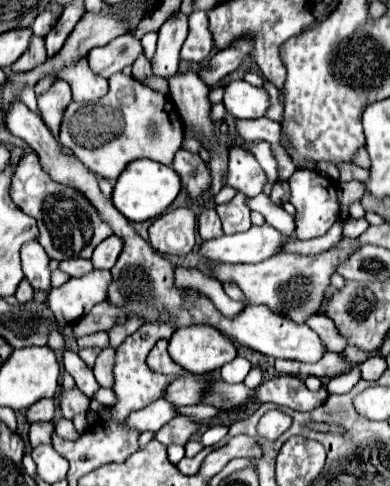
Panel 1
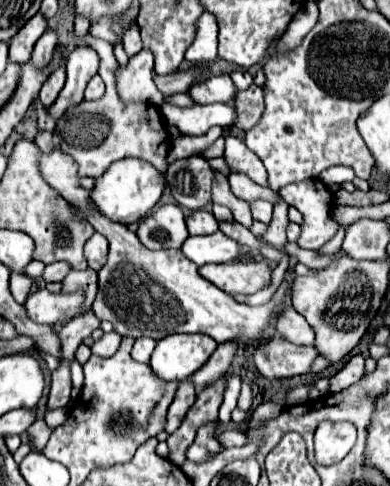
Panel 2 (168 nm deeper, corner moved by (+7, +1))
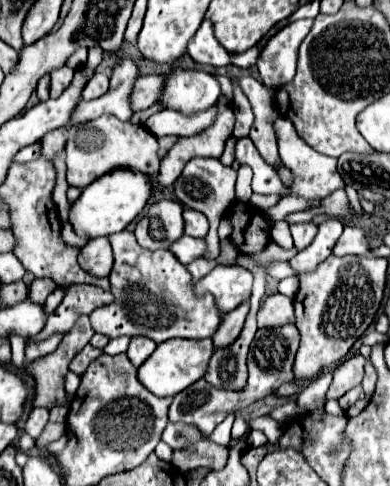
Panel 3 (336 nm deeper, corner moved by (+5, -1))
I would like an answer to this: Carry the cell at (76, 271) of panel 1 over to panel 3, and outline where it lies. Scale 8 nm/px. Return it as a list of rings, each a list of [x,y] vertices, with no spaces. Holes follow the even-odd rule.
[[[35,278],[33,284],[29,286],[29,298],[31,298],[33,302],[43,304],[45,298],[47,298],[55,288],[57,288],[57,284],[55,284],[51,278]]]

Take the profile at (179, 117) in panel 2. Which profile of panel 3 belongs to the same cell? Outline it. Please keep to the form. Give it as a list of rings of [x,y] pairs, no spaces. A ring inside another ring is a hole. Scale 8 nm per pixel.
[[[217,104],[207,108],[207,110],[201,110],[201,112],[195,112],[195,114],[183,114],[183,112],[177,112],[177,110],[163,110],[155,116],[151,116],[145,126],[147,130],[151,130],[157,138],[161,136],[181,136],[181,138],[187,138],[191,134],[199,134],[203,130],[207,130],[207,126],[211,126],[217,118]]]

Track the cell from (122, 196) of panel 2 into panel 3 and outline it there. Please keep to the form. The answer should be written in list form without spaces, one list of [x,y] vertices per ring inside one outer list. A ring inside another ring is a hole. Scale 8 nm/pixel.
[[[113,170],[111,174],[105,174],[103,178],[95,180],[91,186],[83,188],[83,194],[71,206],[69,220],[75,232],[87,238],[121,232],[127,228],[127,224],[131,224],[141,214],[141,210],[151,198],[151,192],[153,186],[147,174],[139,174],[137,170]]]

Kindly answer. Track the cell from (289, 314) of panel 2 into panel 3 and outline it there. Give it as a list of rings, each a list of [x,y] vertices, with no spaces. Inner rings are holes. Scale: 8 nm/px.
[[[271,294],[257,314],[259,328],[275,328],[285,324],[295,324],[295,308],[293,300],[283,294]]]

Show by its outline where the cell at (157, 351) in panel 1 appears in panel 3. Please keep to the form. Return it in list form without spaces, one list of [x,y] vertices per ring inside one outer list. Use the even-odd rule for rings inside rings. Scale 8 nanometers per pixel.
[[[135,336],[135,338],[131,338],[127,356],[129,356],[129,360],[131,360],[135,366],[141,366],[141,362],[145,362],[145,360],[151,356],[151,352],[153,352],[155,348],[157,348],[157,344],[151,342],[149,338]]]

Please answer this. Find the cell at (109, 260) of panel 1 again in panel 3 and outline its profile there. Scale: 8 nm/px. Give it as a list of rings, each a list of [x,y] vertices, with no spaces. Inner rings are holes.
[[[105,236],[91,238],[79,252],[79,266],[85,272],[89,272],[91,276],[97,276],[97,278],[109,276],[111,266],[113,266],[109,238],[105,238]]]

